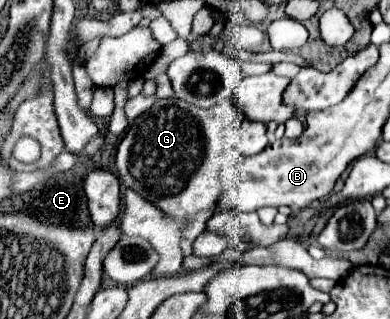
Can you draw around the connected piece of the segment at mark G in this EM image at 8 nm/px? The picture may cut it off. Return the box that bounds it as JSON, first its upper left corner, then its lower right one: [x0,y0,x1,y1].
[117,97,267,257]

